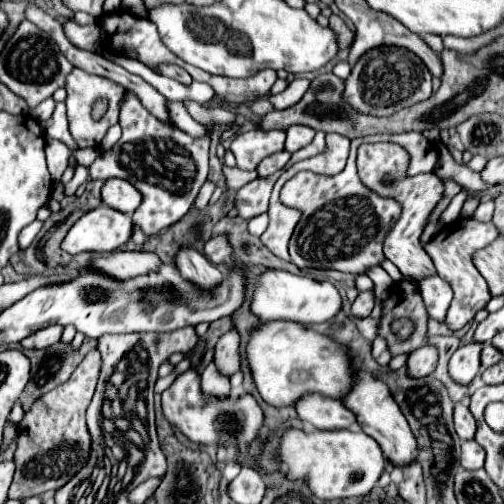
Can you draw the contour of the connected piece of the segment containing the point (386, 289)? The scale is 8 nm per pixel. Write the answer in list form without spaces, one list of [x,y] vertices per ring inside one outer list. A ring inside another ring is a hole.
[[[381,266],[369,268],[367,274],[369,274],[369,278],[371,278],[373,284],[375,284],[375,296],[377,296],[377,300],[383,302],[383,300],[389,296],[389,292],[391,292],[391,288],[393,288],[395,282],[391,280],[391,276],[389,276]]]

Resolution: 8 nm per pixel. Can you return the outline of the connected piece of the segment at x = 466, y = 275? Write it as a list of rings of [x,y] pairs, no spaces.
[[[459,218],[451,224],[447,224],[437,236],[433,236],[427,244],[425,244],[425,250],[427,254],[431,256],[435,268],[437,268],[437,274],[453,288],[455,292],[455,298],[449,306],[449,312],[447,312],[447,318],[445,318],[445,324],[449,326],[449,330],[459,330],[463,328],[467,322],[471,322],[475,318],[475,314],[487,306],[487,302],[491,300],[491,294],[489,294],[489,286],[485,282],[485,278],[481,278],[479,270],[473,266],[473,254],[485,246],[489,246],[489,242],[497,240],[499,238],[499,230],[497,226],[491,226],[485,224],[485,222],[479,222],[475,218]]]

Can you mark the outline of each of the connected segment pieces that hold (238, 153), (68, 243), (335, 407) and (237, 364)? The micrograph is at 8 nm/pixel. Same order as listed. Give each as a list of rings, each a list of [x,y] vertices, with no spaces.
[[[249,130],[231,142],[231,152],[237,158],[237,164],[241,170],[255,170],[259,162],[265,156],[275,154],[277,150],[283,150],[285,132],[283,130]]]
[[[99,206],[87,212],[65,236],[61,248],[69,254],[99,252],[109,254],[127,244],[133,236],[133,218],[113,210],[109,206]]]
[[[307,394],[297,402],[295,408],[303,422],[309,422],[319,430],[357,428],[357,416],[349,412],[341,400],[337,402],[333,398],[323,398],[321,394]]]
[[[229,328],[215,344],[215,364],[217,368],[233,376],[241,368],[241,356],[239,356],[239,332],[235,328]]]

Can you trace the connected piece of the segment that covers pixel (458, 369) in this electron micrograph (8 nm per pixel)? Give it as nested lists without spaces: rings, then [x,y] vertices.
[[[469,342],[457,348],[449,360],[449,374],[459,384],[469,384],[481,368],[481,346],[479,342]]]

